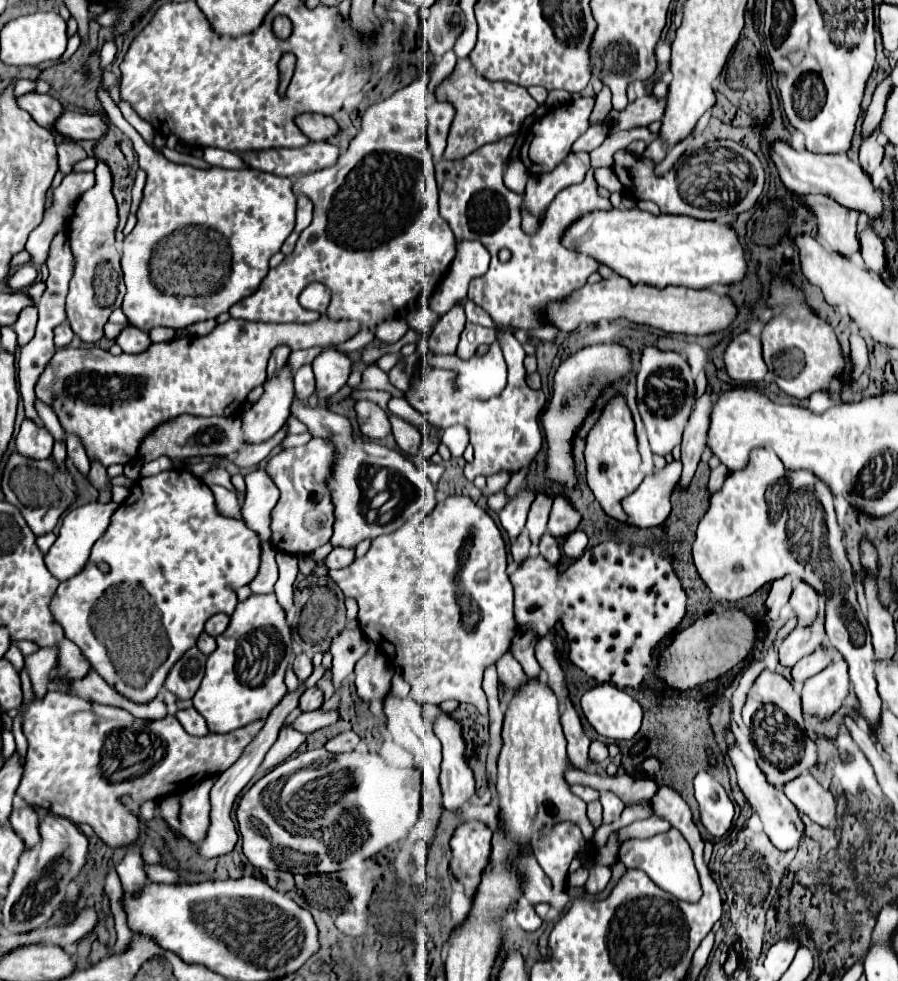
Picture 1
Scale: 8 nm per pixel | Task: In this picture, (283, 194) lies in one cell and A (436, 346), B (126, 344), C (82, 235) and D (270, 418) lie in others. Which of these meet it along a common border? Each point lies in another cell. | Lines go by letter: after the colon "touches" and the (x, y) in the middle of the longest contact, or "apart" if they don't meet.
A: apart
B: touches (137, 327)
C: touches (122, 277)
D: apart

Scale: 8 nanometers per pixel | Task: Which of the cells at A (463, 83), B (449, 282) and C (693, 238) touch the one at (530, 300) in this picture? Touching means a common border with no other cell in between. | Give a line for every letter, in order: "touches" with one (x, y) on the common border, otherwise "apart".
A: touches (479, 147)
B: touches (489, 262)
C: touches (573, 247)

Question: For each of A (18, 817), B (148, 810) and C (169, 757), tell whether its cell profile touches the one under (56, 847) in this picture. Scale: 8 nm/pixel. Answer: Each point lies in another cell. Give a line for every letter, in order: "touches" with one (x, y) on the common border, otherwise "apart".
A: touches (39, 838)
B: apart
C: touches (65, 817)

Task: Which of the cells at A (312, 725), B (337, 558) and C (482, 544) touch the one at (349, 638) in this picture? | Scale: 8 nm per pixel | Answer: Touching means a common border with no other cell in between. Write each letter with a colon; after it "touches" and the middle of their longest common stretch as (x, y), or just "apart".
A: touches (329, 709)
B: apart
C: touches (365, 636)

